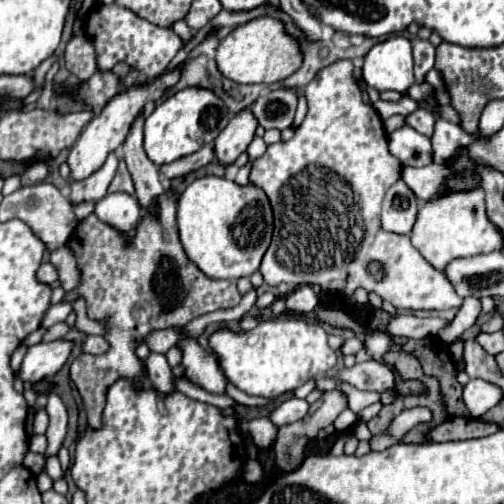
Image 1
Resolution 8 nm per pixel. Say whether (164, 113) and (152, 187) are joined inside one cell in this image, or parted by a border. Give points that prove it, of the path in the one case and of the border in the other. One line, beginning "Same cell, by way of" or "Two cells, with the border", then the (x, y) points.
Two cells, with the border (145, 117), (143, 126), (144, 151), (150, 158), (150, 161), (159, 168)

